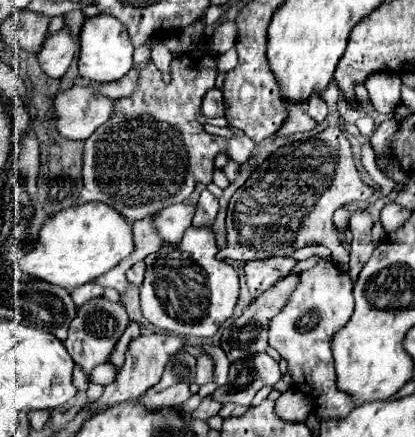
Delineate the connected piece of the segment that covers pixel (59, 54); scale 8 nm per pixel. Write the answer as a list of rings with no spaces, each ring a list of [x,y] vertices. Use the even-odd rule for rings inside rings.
[[[68,27],[56,33],[50,33],[38,53],[42,71],[52,79],[60,79],[68,71],[76,51],[78,51],[78,45],[74,43],[74,35]]]

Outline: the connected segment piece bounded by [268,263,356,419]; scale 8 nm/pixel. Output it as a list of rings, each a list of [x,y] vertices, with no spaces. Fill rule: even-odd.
[[[318,263],[300,275],[300,285],[290,295],[286,307],[270,321],[268,343],[288,361],[288,371],[294,377],[294,389],[304,393],[318,409],[318,419],[344,419],[356,407],[354,399],[336,387],[334,359],[330,341],[342,329],[354,309],[352,279],[348,271],[334,263]]]

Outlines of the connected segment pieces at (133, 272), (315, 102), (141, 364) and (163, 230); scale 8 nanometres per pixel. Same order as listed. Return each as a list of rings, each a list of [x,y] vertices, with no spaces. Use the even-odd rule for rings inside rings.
[[[144,261],[132,265],[132,269],[128,271],[128,281],[130,281],[132,285],[140,287],[140,285],[142,285],[142,279],[144,279]]]
[[[314,95],[306,103],[308,103],[308,115],[314,117],[318,123],[328,115],[328,105],[326,105],[326,101],[320,95]]]
[[[140,335],[136,337],[130,345],[128,345],[128,353],[126,353],[126,361],[124,365],[118,369],[118,375],[114,379],[114,383],[104,385],[104,393],[98,401],[88,401],[86,407],[88,409],[98,409],[98,407],[112,407],[118,403],[124,403],[128,399],[138,399],[140,395],[144,395],[152,385],[156,385],[160,381],[160,375],[164,371],[170,357],[180,349],[182,339],[176,335]]]
[[[178,203],[170,205],[168,209],[162,209],[154,215],[154,225],[160,233],[160,237],[166,243],[180,243],[184,231],[192,225],[196,205],[194,203]]]

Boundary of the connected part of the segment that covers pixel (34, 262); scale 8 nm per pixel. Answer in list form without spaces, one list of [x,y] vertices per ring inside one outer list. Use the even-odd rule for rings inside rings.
[[[84,203],[48,217],[36,241],[32,253],[22,251],[15,243],[8,251],[8,261],[16,271],[34,275],[68,291],[108,273],[134,249],[130,223],[104,203]]]

